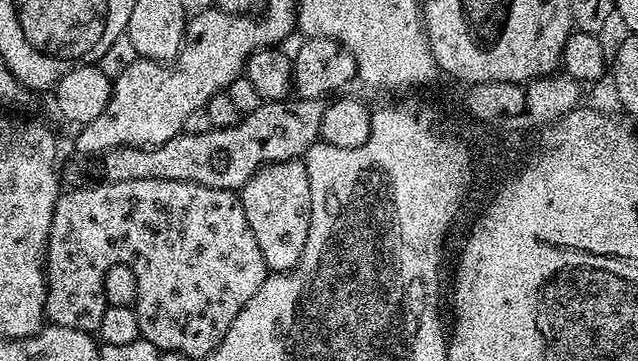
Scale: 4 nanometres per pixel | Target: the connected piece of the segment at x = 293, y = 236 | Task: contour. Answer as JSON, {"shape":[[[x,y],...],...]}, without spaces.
{"shape":[[[300,159],[285,163],[265,163],[246,185],[240,188],[242,209],[246,209],[246,221],[258,240],[258,249],[266,261],[269,272],[295,271],[310,233],[310,177]]]}

